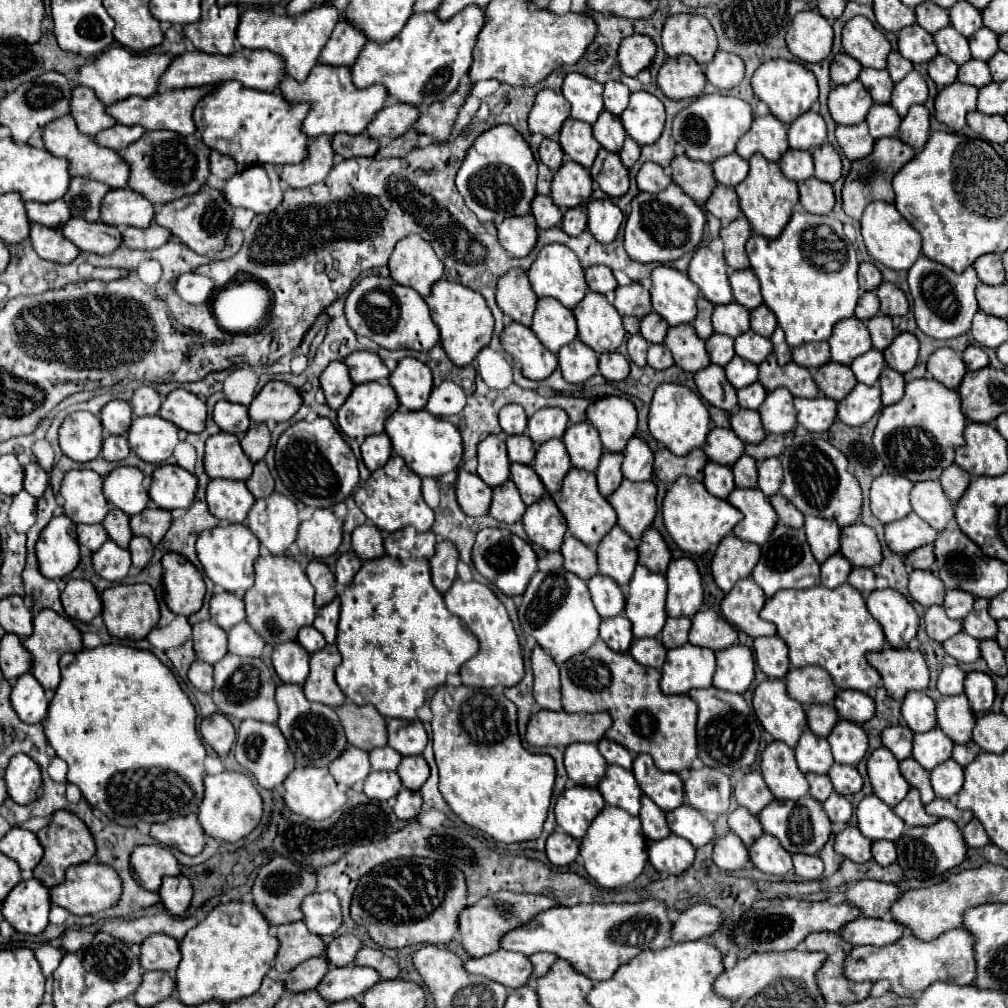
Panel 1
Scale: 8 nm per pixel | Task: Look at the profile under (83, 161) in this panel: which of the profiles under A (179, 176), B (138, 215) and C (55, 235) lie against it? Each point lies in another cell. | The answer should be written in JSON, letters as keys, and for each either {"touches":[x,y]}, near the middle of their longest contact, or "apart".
{"A":{"touches":[128,167]},"B":{"touches":[117,188]},"C":"apart"}

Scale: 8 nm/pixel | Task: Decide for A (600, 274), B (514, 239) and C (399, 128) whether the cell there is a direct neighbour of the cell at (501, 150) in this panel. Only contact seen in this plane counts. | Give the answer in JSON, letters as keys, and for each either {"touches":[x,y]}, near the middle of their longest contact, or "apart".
{"A":"apart","B":{"touches":[514,216]},"C":"apart"}

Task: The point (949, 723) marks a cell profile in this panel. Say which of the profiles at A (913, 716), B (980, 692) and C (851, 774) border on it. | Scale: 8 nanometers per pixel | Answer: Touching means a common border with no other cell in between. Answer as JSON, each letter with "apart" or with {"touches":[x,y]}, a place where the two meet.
{"A":{"touches":[935,714]},"B":{"touches":[969,702]},"C":"apart"}

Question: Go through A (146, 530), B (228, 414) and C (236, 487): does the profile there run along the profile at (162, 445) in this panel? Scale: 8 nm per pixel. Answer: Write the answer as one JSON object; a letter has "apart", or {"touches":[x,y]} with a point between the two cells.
{"A":"apart","B":"apart","C":"apart"}

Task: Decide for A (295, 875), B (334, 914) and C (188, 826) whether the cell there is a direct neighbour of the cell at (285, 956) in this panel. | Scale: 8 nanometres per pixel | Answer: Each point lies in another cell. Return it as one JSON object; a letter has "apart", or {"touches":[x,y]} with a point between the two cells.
{"A":{"touches":[288,922]},"B":{"touches":[310,930]},"C":"apart"}

